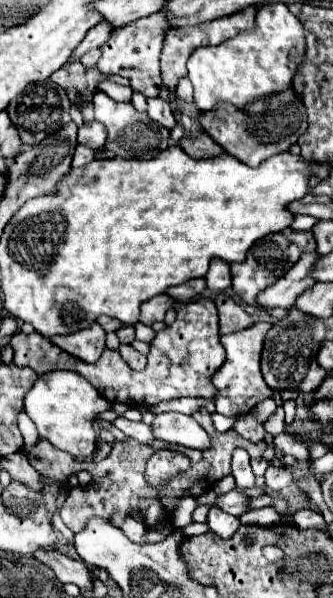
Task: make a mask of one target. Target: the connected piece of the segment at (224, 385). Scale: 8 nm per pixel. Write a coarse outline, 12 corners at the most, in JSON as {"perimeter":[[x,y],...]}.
{"perimeter":[[271,324],[221,336],[213,402],[239,416],[271,396],[259,354]]}

